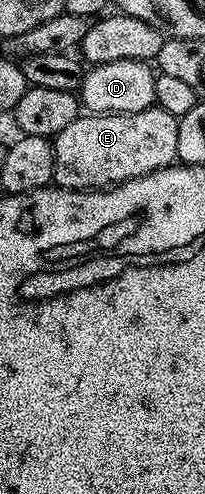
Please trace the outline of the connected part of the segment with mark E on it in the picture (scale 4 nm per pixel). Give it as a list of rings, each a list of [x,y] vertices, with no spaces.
[[[150,106],[132,114],[92,114],[84,113],[53,138],[55,148],[54,185],[60,190],[82,190],[99,192],[104,188],[118,186],[120,182],[134,182],[141,176],[163,170],[178,159],[177,132],[179,119],[174,118],[165,108]]]

